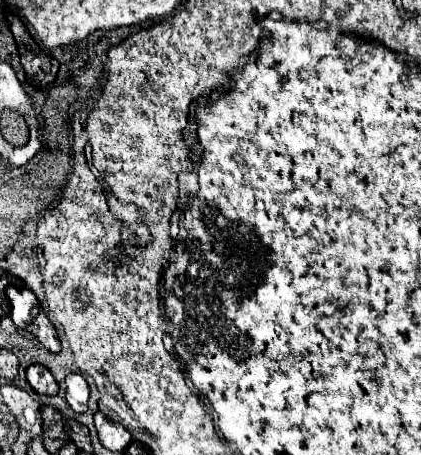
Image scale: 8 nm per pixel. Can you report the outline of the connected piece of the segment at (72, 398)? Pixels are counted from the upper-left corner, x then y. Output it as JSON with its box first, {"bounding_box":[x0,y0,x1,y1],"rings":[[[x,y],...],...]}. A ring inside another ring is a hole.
{"bounding_box":[65,373,89,413],"rings":[[[71,373],[65,379],[67,385],[67,403],[75,413],[87,411],[87,399],[89,399],[89,385],[81,373]]]}

